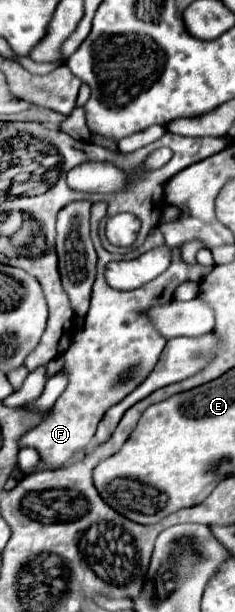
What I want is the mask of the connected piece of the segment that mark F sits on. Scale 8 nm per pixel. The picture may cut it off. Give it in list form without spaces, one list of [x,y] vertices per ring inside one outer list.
[[[95,203],[91,209],[91,237],[99,255],[97,263],[97,279],[93,285],[91,295],[91,307],[83,323],[83,331],[73,335],[71,347],[65,351],[63,369],[61,373],[67,375],[67,389],[57,399],[57,403],[51,407],[47,417],[29,429],[19,439],[19,449],[33,447],[37,449],[41,461],[47,469],[59,469],[63,467],[75,453],[83,451],[97,429],[97,423],[105,415],[105,411],[113,405],[117,405],[123,397],[127,397],[139,383],[145,381],[145,377],[155,367],[167,339],[153,327],[149,309],[155,305],[165,305],[173,299],[175,289],[185,281],[203,281],[213,267],[205,265],[189,265],[181,259],[181,249],[173,249],[173,261],[165,273],[161,273],[157,279],[149,281],[149,287],[139,287],[133,291],[119,291],[107,285],[105,281],[105,267],[113,259],[123,259],[123,255],[107,253],[99,239],[99,221],[107,217],[107,203]]]

